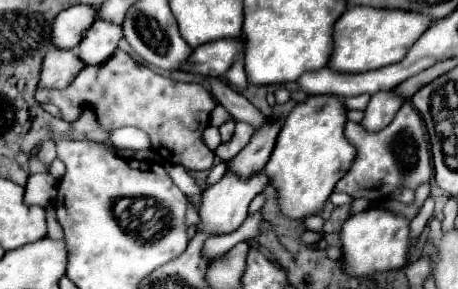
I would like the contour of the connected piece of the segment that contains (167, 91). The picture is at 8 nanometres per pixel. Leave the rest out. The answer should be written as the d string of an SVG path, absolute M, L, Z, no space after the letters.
M115 50L109 60L99 66L85 66L77 78L63 90L37 88L37 102L51 102L61 110L65 122L75 122L83 108L93 108L105 130L123 126L135 126L149 134L153 150L169 164L181 164L187 170L213 168L215 154L203 142L203 130L209 126L209 114L215 108L215 100L201 84L175 82L163 78L137 64L127 52Z

